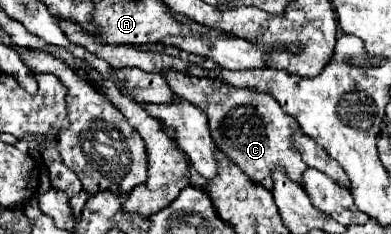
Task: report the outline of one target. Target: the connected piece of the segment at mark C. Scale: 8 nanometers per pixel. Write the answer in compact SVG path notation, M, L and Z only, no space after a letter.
M178 71L162 73L168 79L168 85L176 95L190 101L198 109L202 109L208 117L210 135L214 137L214 145L236 163L252 181L272 189L272 173L282 169L296 183L302 183L302 173L308 169L300 159L298 149L294 149L294 133L300 131L298 121L286 115L278 101L268 93L256 93L252 89L236 89L230 85L222 85L214 79L198 79Z

